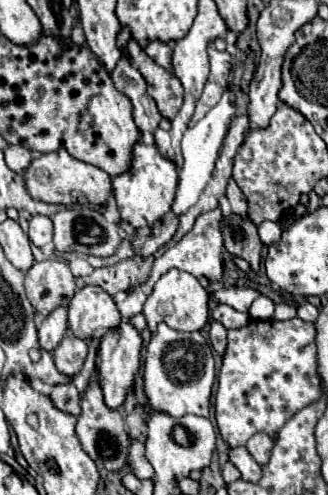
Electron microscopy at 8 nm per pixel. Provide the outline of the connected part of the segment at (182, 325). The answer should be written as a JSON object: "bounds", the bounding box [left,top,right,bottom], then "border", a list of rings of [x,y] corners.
{"bounds":[144,269,210,333],"border":[[[170,269],[166,275],[162,275],[152,291],[152,295],[146,299],[144,303],[144,317],[148,323],[148,329],[154,333],[158,323],[166,323],[168,327],[174,327],[176,331],[204,331],[206,323],[208,323],[208,301],[210,295],[206,289],[202,289],[202,285],[198,283],[196,277],[192,277],[190,273],[178,271],[178,269]]]}

